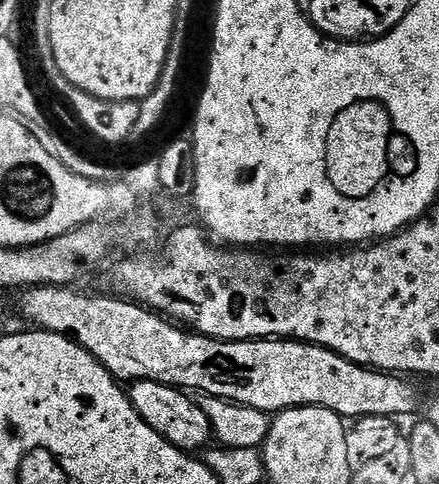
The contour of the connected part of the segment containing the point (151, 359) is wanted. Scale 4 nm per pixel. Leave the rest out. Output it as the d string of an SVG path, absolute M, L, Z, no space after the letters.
M54 286L52 288L26 288L20 293L21 296L17 300L16 311L19 315L28 320L30 325L36 326L38 329L46 332L58 332L61 336L68 336L70 340L76 340L80 348L86 348L101 365L112 374L114 378L121 382L132 382L135 380L150 380L151 382L159 382L160 384L172 384L174 388L182 390L193 390L189 388L198 388L198 393L207 396L217 396L221 400L231 400L234 404L246 404L260 412L268 412L276 414L285 411L287 408L326 408L331 410L337 416L342 418L368 418L368 417L386 417L393 416L409 416L421 404L421 396L417 393L417 388L412 384L412 379L402 378L397 374L390 374L380 370L371 368L362 368L360 364L351 362L347 358L343 358L339 354L335 354L331 350L319 347L318 344L307 344L300 340L292 338L266 338L264 340L215 340L211 336L203 336L192 330L184 330L182 327L176 326L162 315L134 302L129 298L118 298L113 296L88 296L85 292L73 292L69 286Z

